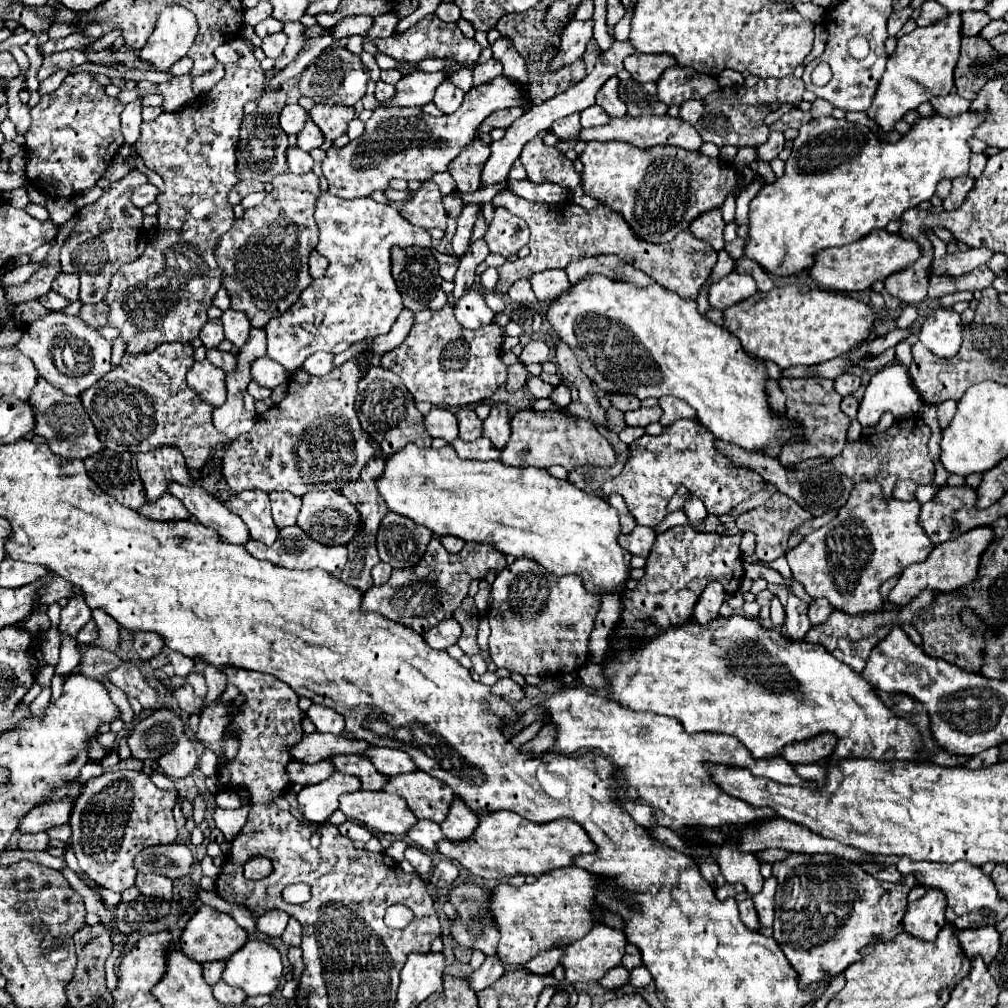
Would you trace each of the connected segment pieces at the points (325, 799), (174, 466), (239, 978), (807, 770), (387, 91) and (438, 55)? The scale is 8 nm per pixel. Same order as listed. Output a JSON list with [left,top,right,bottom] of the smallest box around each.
[[297,773,361,823],[137,447,193,501],[223,941,281,995],[792,764,827,786],[375,81,395,101],[375,15,481,63]]

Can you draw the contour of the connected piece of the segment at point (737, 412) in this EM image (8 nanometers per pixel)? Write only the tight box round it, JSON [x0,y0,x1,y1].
[545,273,795,453]

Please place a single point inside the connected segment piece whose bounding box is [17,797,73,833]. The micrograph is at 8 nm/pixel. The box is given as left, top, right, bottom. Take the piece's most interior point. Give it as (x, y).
(44, 817)

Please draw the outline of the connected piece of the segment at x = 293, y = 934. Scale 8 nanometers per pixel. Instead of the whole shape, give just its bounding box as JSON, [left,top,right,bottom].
[281,919,301,947]

